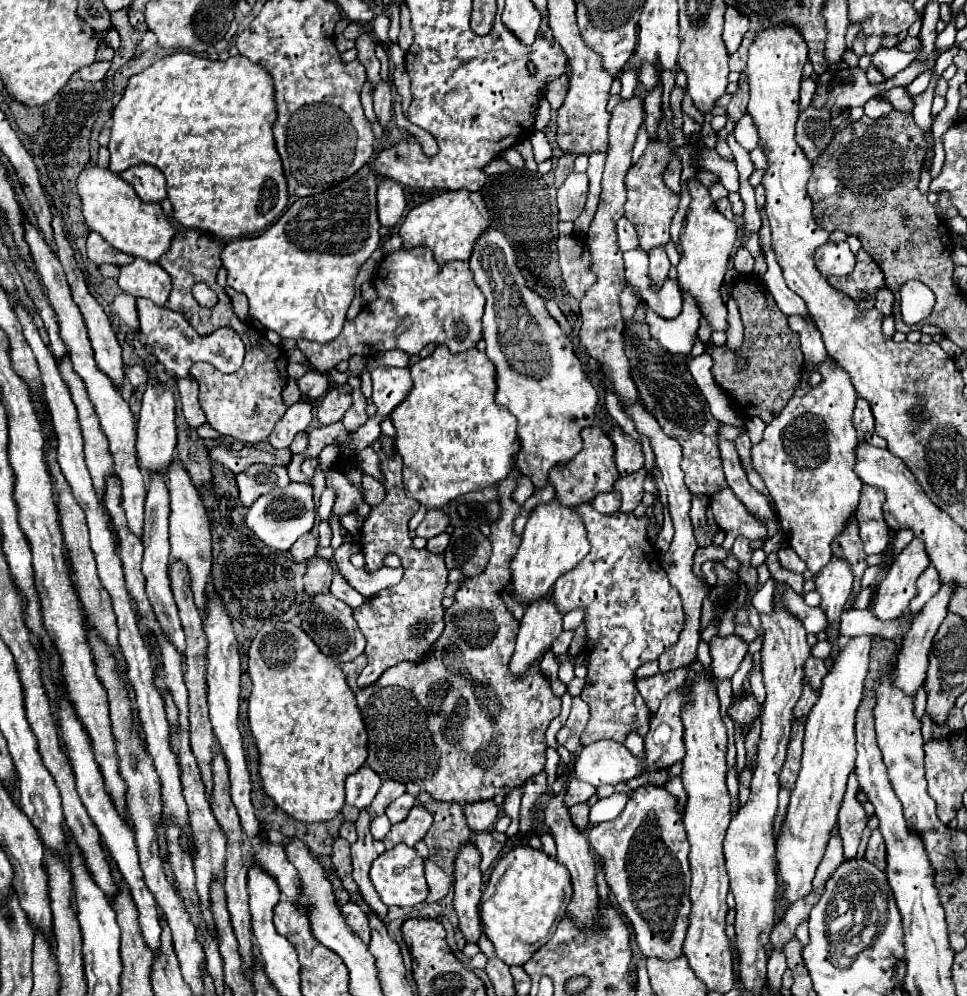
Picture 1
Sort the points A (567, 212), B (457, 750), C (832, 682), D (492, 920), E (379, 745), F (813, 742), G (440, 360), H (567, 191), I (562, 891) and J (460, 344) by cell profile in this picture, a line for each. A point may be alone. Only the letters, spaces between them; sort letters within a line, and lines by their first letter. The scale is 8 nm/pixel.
A H
B E
C F
D I
G
J

